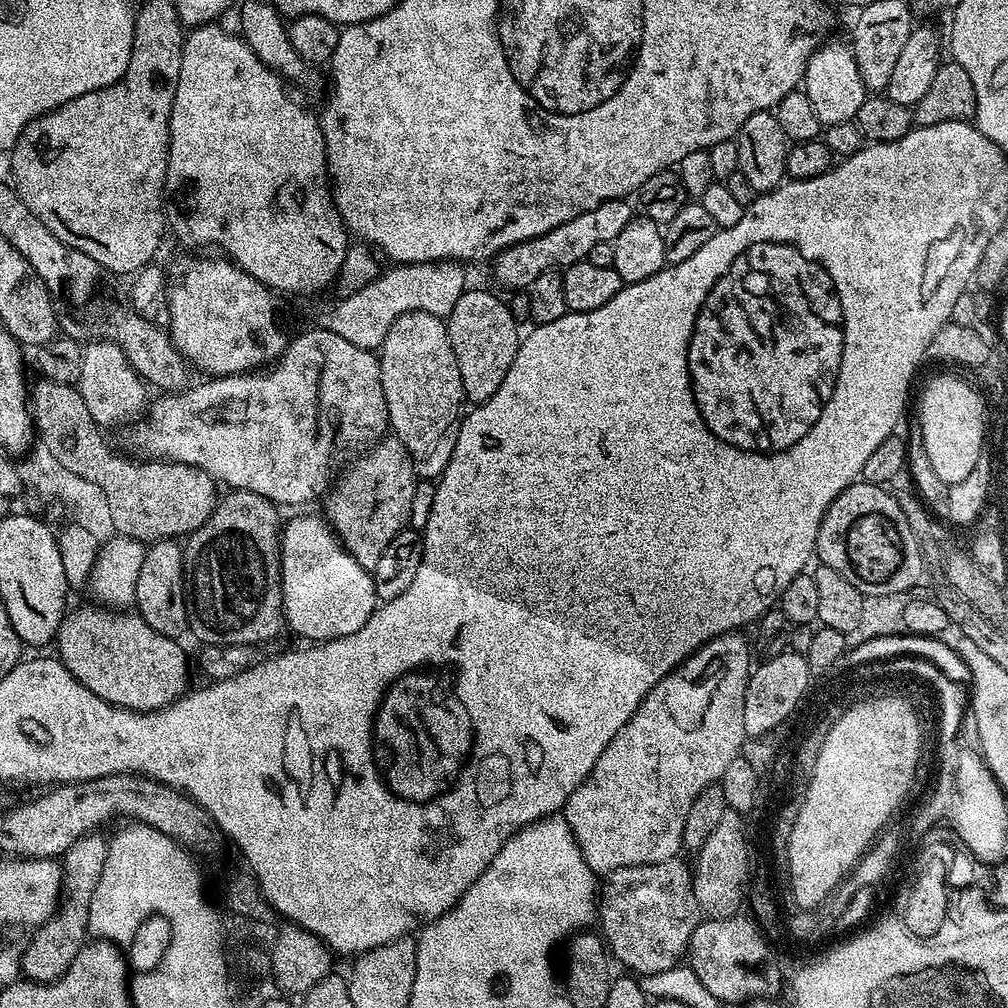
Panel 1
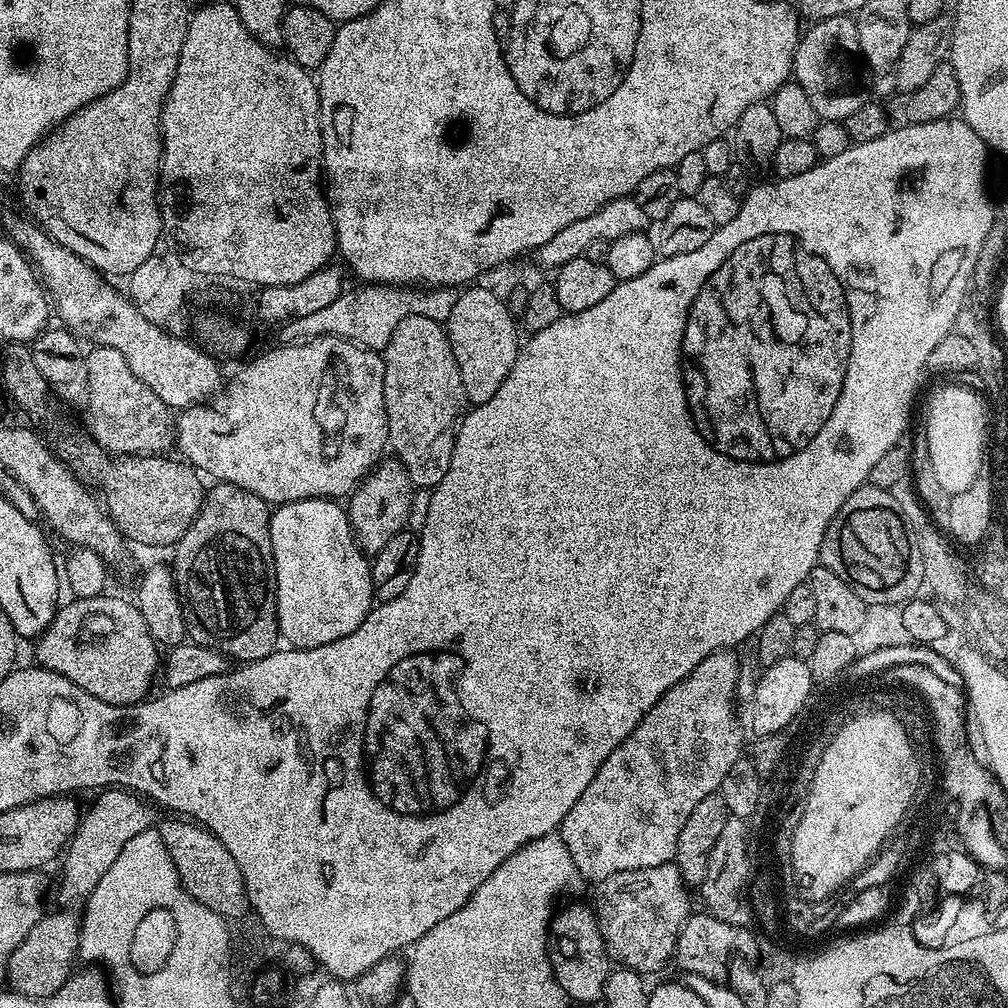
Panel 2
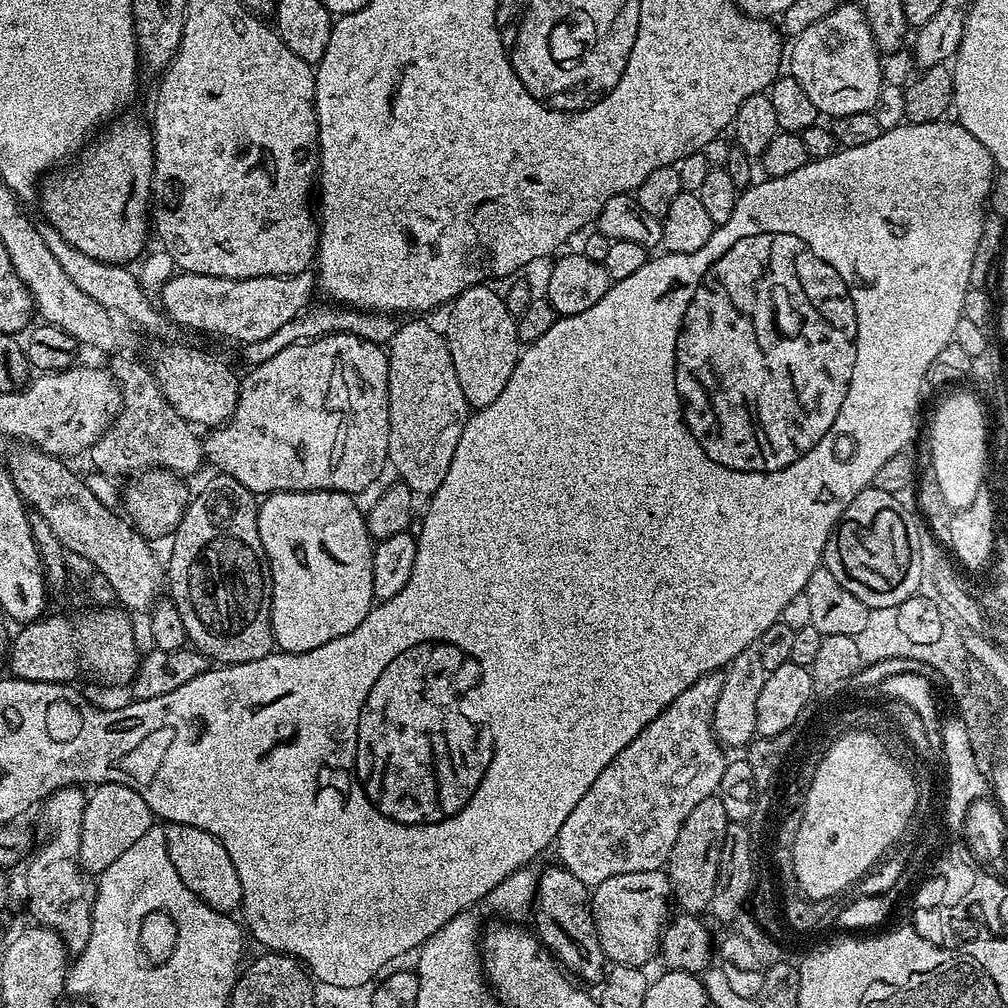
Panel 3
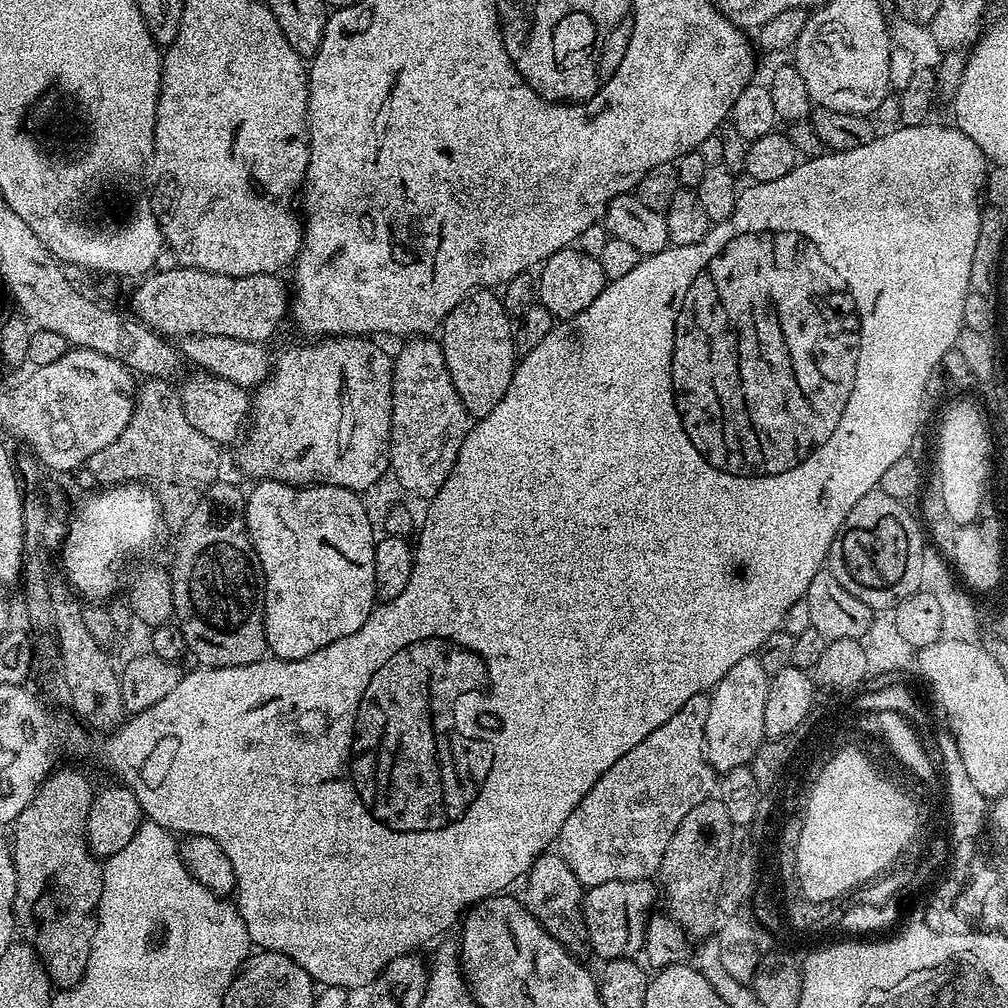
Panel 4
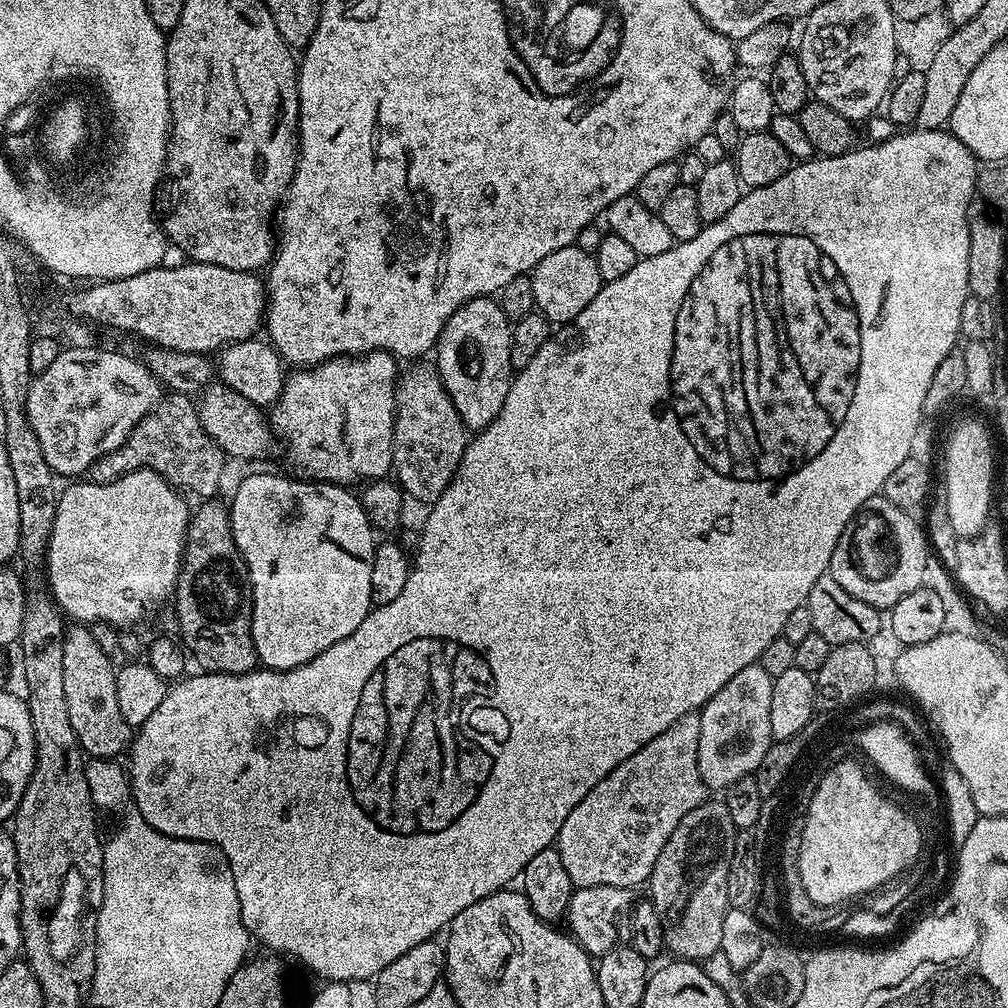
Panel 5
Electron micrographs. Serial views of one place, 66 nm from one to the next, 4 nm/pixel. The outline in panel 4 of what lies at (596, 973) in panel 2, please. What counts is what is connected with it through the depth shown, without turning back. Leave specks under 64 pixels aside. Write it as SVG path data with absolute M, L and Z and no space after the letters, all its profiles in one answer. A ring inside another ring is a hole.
M549 850L539 856L530 866L523 884L522 903L530 915L544 927L546 934L554 937L567 952L577 958L583 957L583 952L589 951L582 907L586 889L578 882L578 878L574 878L574 870L566 866L559 851Z

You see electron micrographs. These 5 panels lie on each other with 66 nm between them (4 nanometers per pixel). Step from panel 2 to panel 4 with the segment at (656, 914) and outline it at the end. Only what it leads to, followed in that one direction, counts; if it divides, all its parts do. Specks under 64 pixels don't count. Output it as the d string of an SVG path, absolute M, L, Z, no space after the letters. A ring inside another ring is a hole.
M651 879L602 882L602 886L587 889L582 907L591 955L601 956L604 962L635 957L643 949L644 928L655 900L658 888Z

